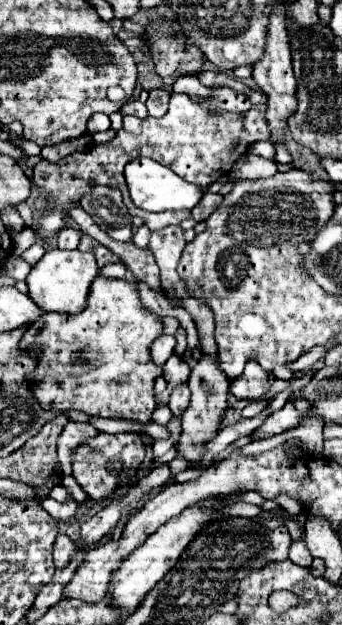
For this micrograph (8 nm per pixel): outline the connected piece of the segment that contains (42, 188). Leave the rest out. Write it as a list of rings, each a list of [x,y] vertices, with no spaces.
[[[172,94],[170,108],[162,118],[124,116],[124,124],[118,130],[114,140],[106,144],[94,144],[86,152],[74,152],[56,164],[46,160],[40,160],[34,164],[32,184],[40,194],[50,198],[52,206],[44,210],[38,224],[30,228],[40,238],[58,234],[62,228],[66,228],[70,220],[68,208],[76,206],[80,198],[88,194],[94,186],[108,186],[108,188],[120,190],[130,216],[140,216],[151,231],[170,225],[179,225],[180,222],[192,216],[189,210],[153,213],[134,206],[124,182],[124,166],[134,158],[148,156],[168,166],[186,182],[192,182],[198,188],[210,188],[210,184],[214,184],[216,180],[220,180],[220,176],[232,170],[234,162],[246,152],[246,148],[252,142],[270,138],[270,128],[264,114],[266,114],[266,104],[262,104],[262,108],[252,106],[248,112],[236,114],[236,112],[222,112],[214,108],[210,100],[196,102],[188,94]]]

